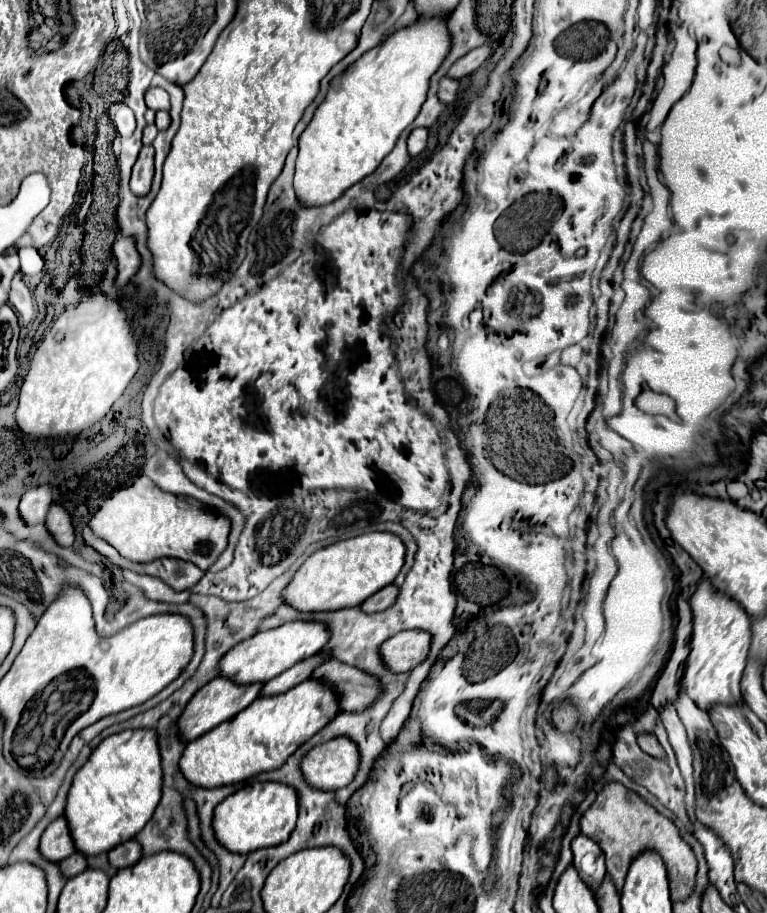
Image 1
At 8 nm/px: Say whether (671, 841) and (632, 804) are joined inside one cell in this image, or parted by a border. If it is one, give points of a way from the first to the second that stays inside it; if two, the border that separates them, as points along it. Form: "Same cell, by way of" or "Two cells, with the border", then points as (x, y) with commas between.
Same cell, by way of (670, 830)

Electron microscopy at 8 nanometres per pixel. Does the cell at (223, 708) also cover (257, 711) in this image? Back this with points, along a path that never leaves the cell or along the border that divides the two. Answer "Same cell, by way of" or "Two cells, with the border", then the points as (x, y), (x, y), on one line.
Two cells, with the border (198, 739), (200, 736), (216, 728), (216, 726), (227, 722), (230, 718), (234, 718), (236, 714), (239, 714), (244, 708), (255, 702), (259, 696)

